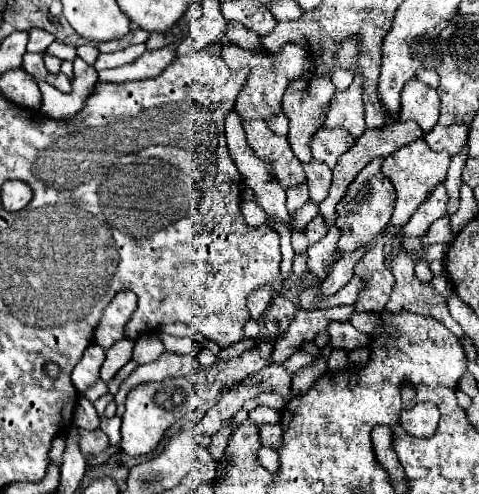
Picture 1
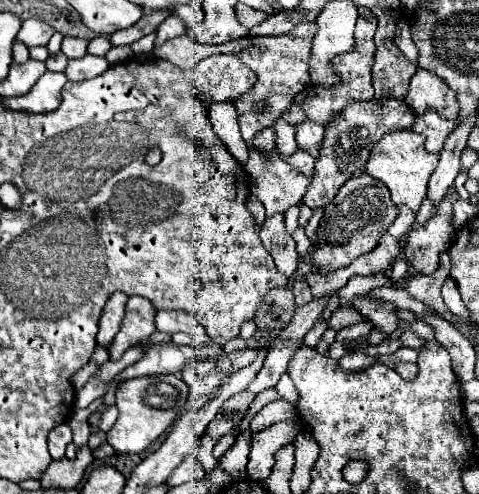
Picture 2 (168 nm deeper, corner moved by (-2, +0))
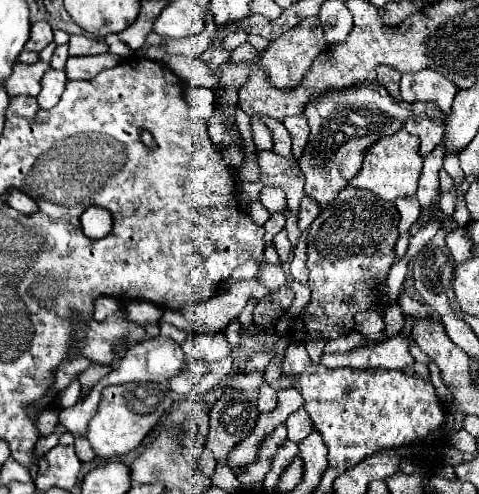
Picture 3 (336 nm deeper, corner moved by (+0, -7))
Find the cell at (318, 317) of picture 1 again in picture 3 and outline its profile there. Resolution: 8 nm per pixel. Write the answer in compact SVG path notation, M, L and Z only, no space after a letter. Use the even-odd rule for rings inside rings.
M261 384L261 392L259 392L259 402L257 408L259 412L273 412L277 406L277 392L273 388L269 388L269 384Z

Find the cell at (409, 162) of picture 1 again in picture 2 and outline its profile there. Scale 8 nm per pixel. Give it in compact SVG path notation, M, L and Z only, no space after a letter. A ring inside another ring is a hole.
M411 129L405 131L395 131L385 135L371 151L371 157L367 161L367 165L363 167L363 171L379 181L383 181L393 197L393 203L399 205L407 205L411 211L419 211L421 201L425 199L427 193L427 181L431 177L431 173L435 171L435 165L439 161L439 153L429 153L425 149L425 141L423 135L413 133Z

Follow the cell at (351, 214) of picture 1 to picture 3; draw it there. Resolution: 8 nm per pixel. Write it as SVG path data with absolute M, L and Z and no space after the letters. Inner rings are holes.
M343 188L337 198L321 210L321 214L311 222L307 234L307 268L309 268L309 286L311 300L303 312L291 320L289 340L303 344L309 340L333 340L347 336L357 328L355 314L361 310L381 310L385 304L385 282L389 268L395 262L395 242L399 238L399 212L393 202L385 202L373 192L361 192L355 188ZM353 296L353 304L345 304L345 298Z

